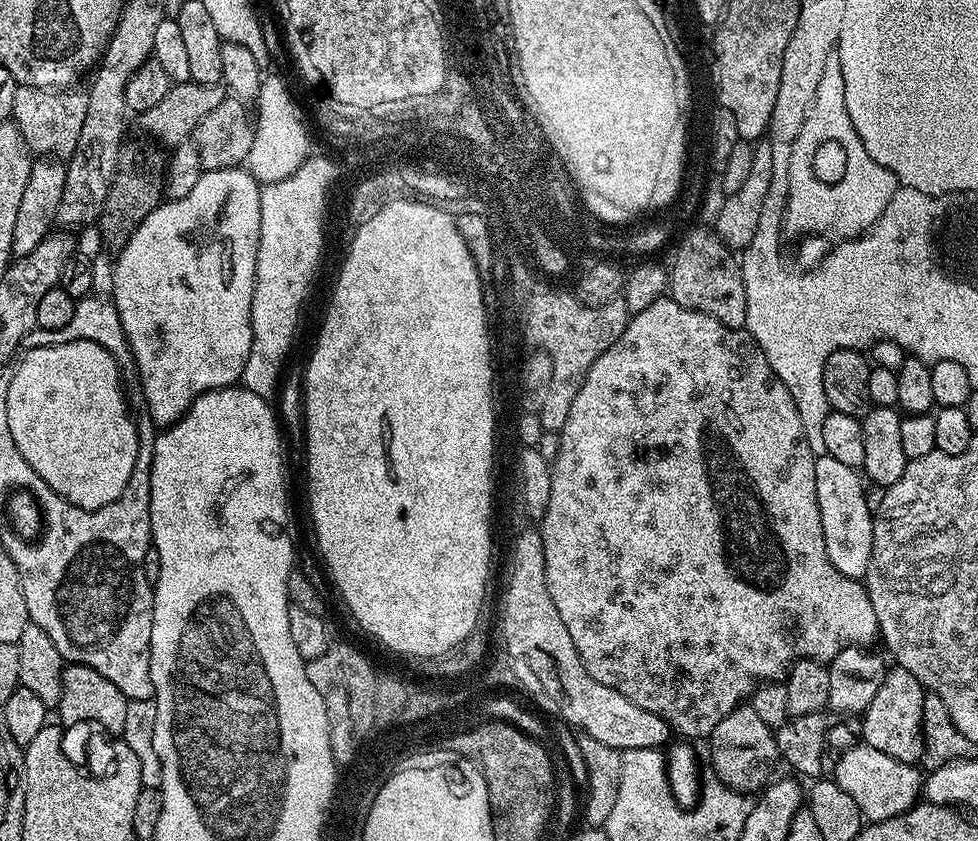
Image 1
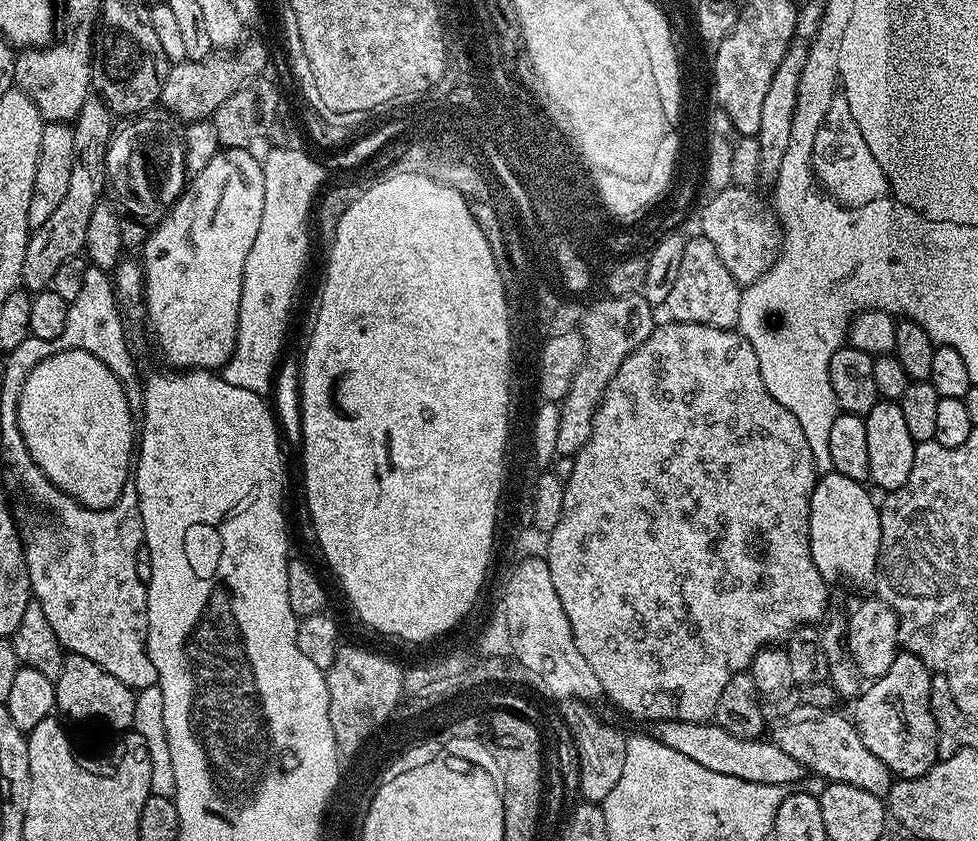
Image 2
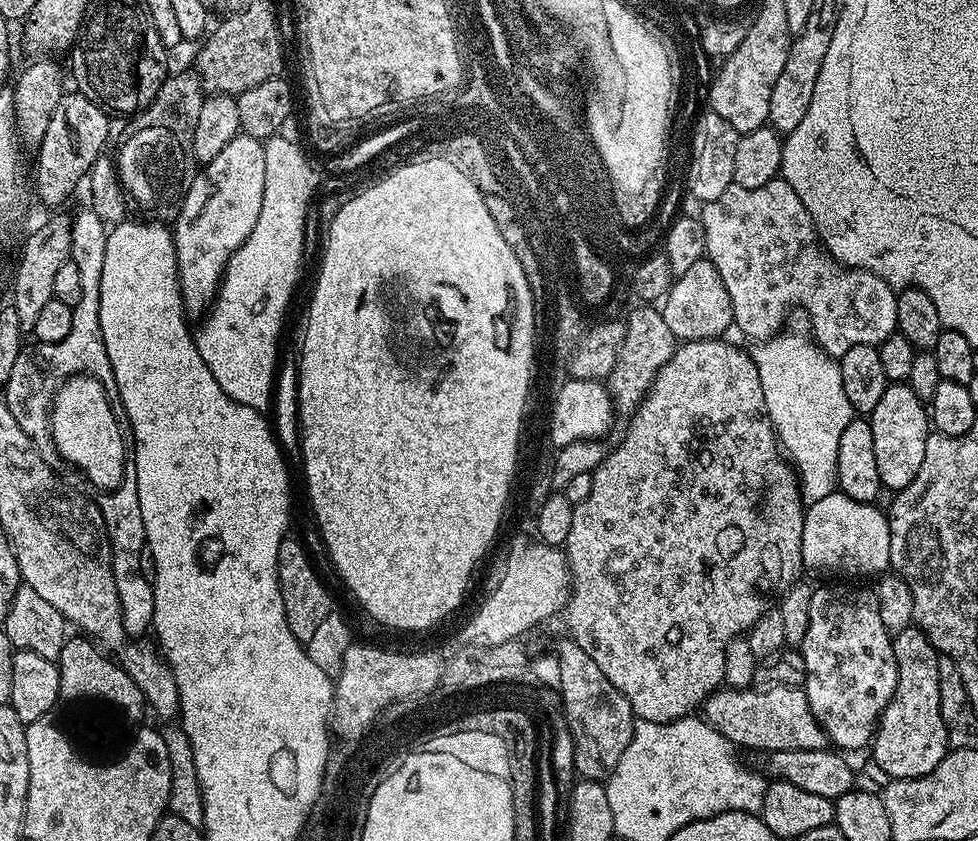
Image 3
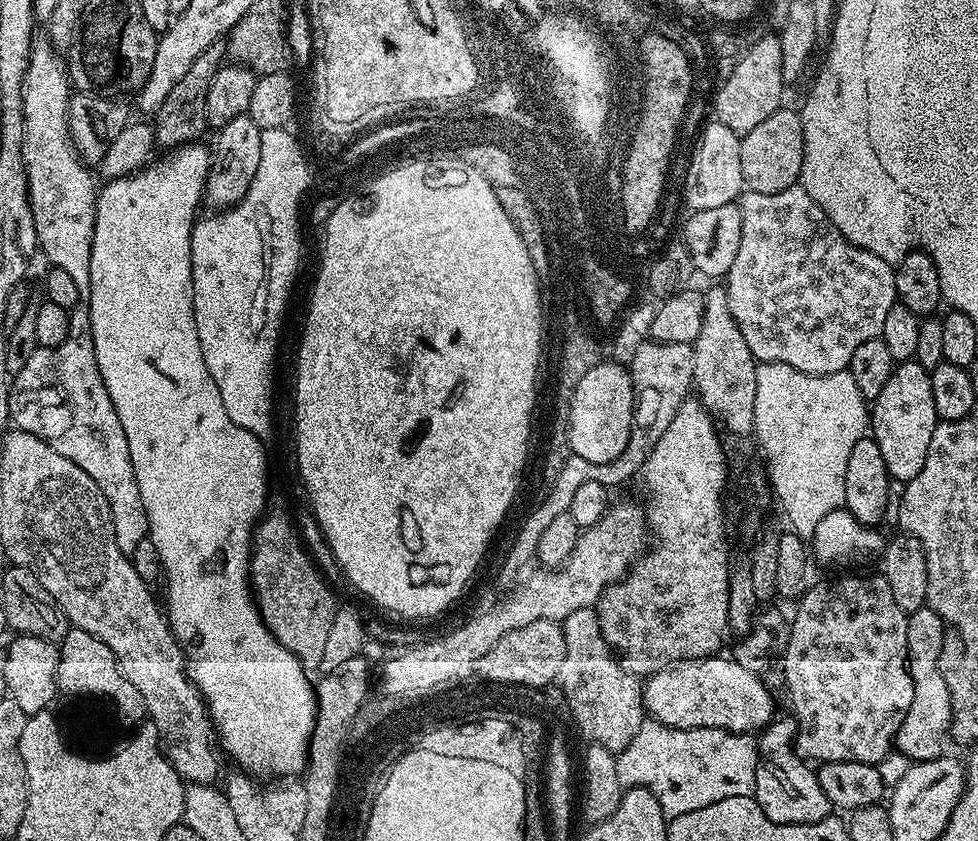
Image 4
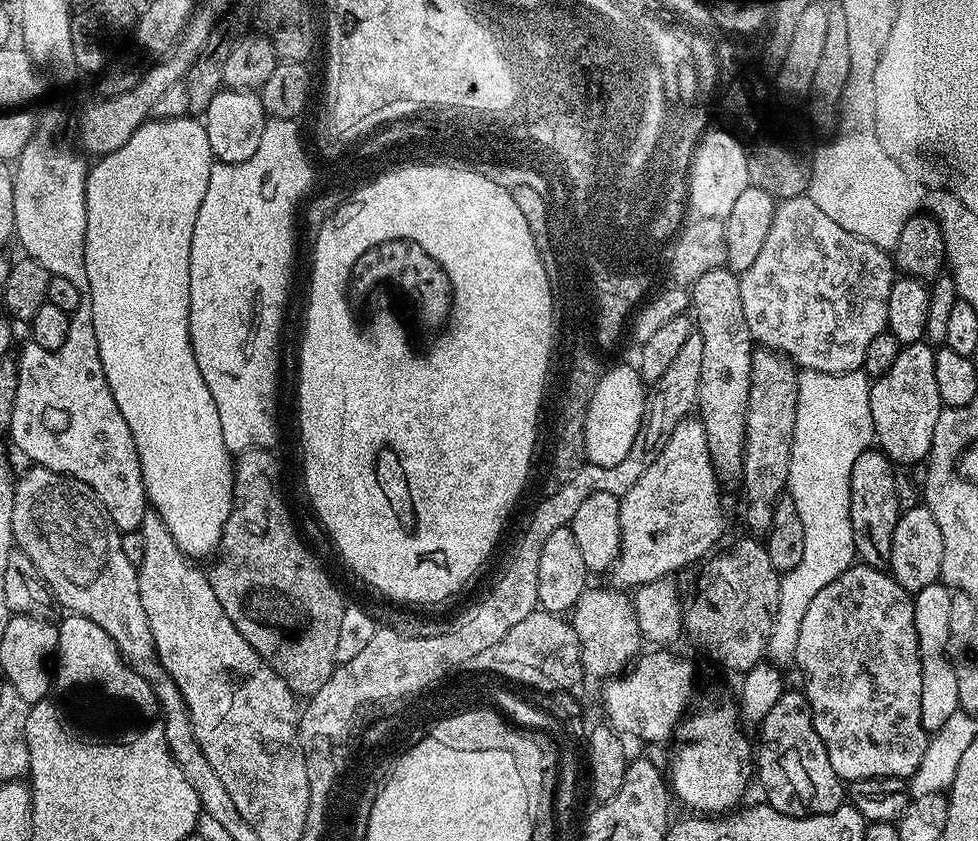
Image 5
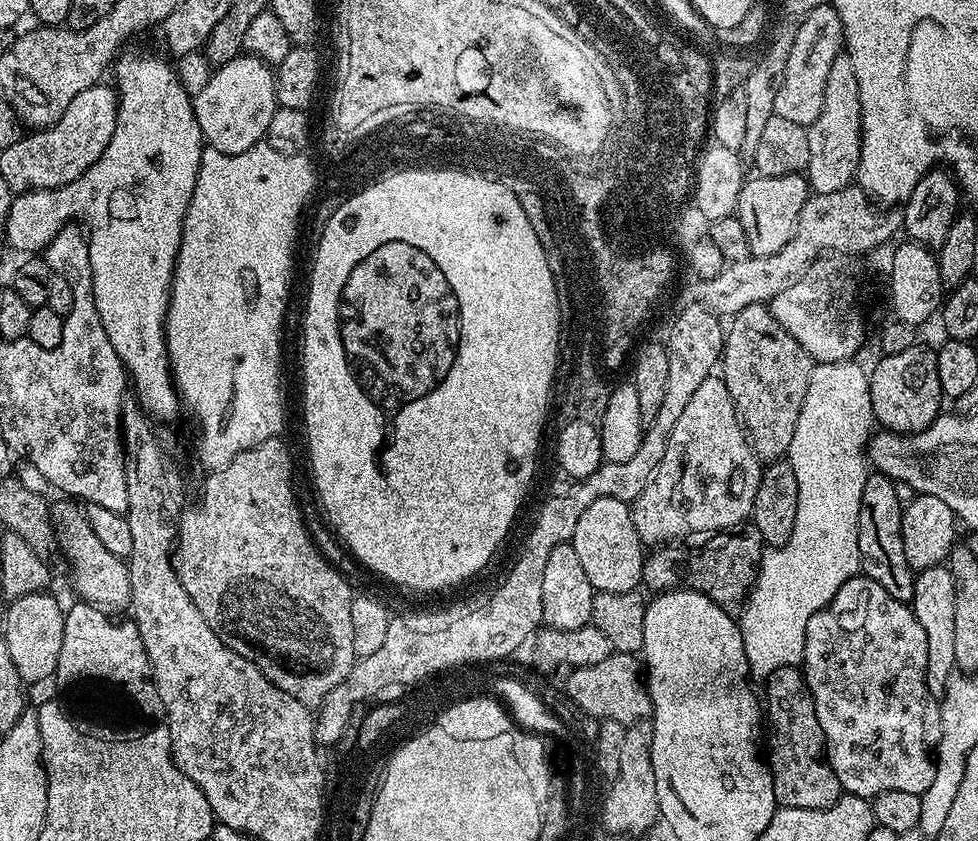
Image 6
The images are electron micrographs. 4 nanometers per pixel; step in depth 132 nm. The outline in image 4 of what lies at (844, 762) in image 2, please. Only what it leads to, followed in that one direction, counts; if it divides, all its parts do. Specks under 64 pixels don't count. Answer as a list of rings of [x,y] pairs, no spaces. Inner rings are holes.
[[[724,654],[669,662],[657,667],[642,687],[645,713],[671,728],[717,728],[756,734],[777,715],[773,689],[757,673],[746,670],[735,658],[727,660]]]

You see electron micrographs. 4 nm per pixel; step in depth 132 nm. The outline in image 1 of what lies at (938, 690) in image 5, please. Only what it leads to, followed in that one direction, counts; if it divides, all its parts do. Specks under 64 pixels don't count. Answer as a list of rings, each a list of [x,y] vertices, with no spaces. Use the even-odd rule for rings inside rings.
[[[892,666],[885,671],[882,686],[874,694],[874,702],[862,714],[864,720],[863,743],[898,758],[898,762],[916,764],[924,759],[924,731],[922,730],[922,702],[926,689],[910,674],[910,670]]]

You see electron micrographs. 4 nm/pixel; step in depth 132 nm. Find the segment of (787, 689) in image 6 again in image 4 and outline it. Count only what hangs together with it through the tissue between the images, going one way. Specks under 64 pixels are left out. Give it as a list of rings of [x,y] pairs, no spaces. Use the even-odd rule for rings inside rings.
[[[773,719],[772,723],[763,729],[758,736],[759,764],[754,793],[758,806],[762,806],[762,814],[766,814],[766,818],[770,818],[770,822],[778,822],[779,824],[813,824],[819,820],[824,820],[833,811],[832,803],[826,798],[822,786],[818,786],[816,768],[796,753],[794,743],[796,739],[795,719],[780,719]]]

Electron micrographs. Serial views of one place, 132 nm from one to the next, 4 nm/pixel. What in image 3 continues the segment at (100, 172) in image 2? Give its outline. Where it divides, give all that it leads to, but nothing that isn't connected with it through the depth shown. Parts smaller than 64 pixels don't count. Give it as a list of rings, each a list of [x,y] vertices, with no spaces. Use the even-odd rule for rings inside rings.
[[[56,216],[48,220],[28,241],[20,252],[20,265],[12,276],[12,300],[10,307],[18,310],[18,322],[22,322],[22,331],[31,334],[34,322],[38,322],[38,313],[54,298],[54,281],[60,267],[72,259],[72,225],[69,217]]]

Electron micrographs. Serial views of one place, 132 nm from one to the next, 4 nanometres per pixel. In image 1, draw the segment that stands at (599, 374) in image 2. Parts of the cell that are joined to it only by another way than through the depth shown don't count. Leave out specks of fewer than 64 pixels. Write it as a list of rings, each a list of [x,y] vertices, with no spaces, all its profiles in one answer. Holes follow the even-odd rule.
[[[547,296],[534,310],[528,332],[532,340],[539,341],[552,353],[556,361],[555,379],[552,379],[551,391],[547,401],[538,409],[543,431],[560,432],[566,426],[566,414],[570,414],[570,406],[574,406],[574,398],[578,390],[582,390],[582,382],[594,366],[596,359],[606,351],[626,330],[628,325],[624,318],[624,307],[621,303],[609,304],[599,311],[588,311],[588,308],[577,307],[572,300],[561,296]]]

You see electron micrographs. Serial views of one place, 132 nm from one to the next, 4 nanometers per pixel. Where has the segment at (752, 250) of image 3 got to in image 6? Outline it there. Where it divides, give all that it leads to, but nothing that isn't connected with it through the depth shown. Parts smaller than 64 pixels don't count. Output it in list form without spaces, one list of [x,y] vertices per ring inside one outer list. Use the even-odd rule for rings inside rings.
[[[825,254],[770,301],[774,318],[817,364],[851,360],[864,344],[860,268],[852,260],[848,254]]]

